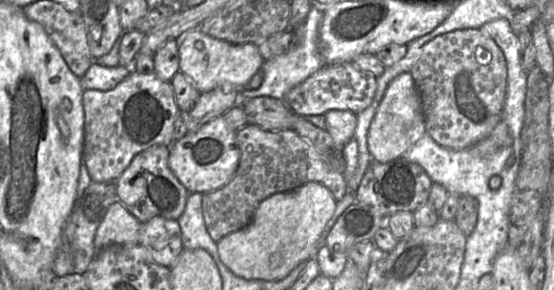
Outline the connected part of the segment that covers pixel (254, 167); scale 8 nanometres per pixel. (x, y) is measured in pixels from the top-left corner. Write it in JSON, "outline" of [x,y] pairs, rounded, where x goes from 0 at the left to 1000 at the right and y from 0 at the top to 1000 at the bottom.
{"outline":[[[446,428],[426,452],[426,483],[433,548],[424,603],[406,641],[366,669],[368,766],[388,834],[440,786],[468,703],[496,666],[525,659],[556,628],[574,628],[590,645],[606,697],[626,666],[621,603],[597,583],[569,510],[527,445],[486,452]]]}

